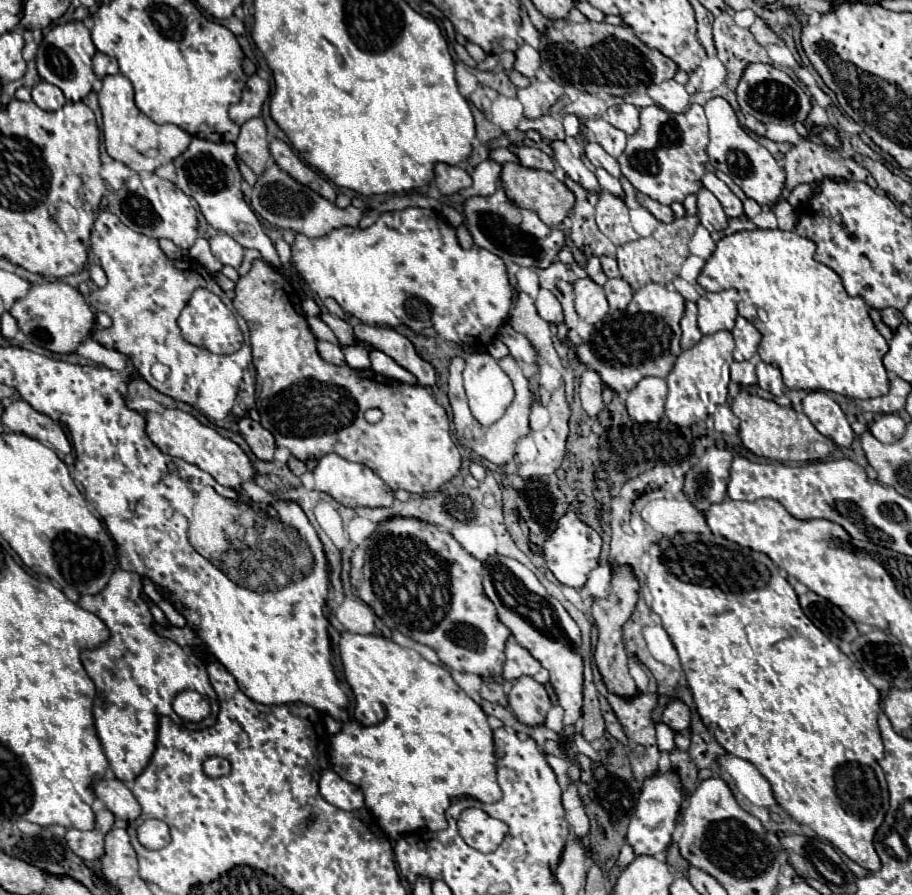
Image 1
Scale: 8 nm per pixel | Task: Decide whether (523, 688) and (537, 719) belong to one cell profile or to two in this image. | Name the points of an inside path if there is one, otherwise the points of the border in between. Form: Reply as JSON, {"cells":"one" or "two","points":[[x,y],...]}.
{"cells":"one","points":[[529,702]]}

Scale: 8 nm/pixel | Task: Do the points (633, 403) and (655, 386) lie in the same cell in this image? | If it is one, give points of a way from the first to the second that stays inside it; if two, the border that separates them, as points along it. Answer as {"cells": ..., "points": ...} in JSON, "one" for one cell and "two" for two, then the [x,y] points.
{"cells":"one","points":[[641,390]]}

